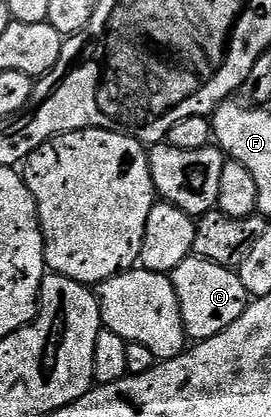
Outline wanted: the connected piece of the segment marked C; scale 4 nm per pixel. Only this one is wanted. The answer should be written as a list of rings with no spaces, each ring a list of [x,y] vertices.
[[[190,257],[171,272],[171,278],[179,297],[185,333],[190,340],[210,339],[223,333],[223,329],[239,321],[241,314],[249,308],[251,297],[234,268],[215,265],[215,261]]]

